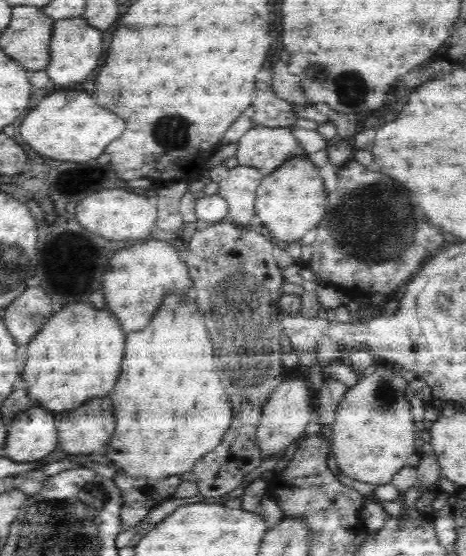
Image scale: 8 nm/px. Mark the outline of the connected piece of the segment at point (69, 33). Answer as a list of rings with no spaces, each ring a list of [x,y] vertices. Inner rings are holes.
[[[71,17],[54,21],[49,41],[49,65],[45,71],[57,85],[81,83],[99,67],[103,57],[103,32],[90,26],[84,17]]]

